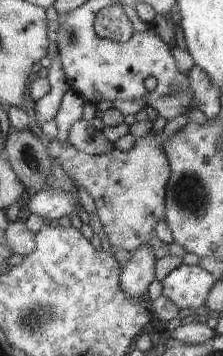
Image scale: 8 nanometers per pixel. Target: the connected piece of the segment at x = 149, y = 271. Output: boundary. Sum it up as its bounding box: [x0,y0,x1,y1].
[119,245,155,301]

